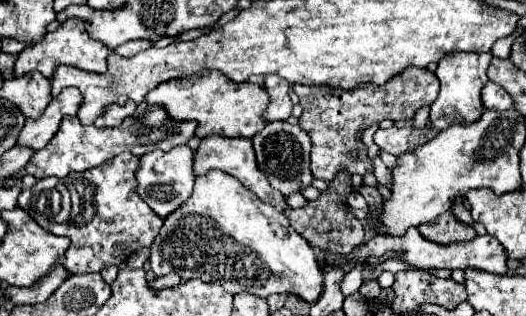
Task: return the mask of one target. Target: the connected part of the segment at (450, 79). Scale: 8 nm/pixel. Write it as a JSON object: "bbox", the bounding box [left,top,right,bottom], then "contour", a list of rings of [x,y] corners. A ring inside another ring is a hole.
{"bbox":[431,53,491,131],"contour":[[[451,53],[445,55],[437,65],[437,79],[441,81],[439,97],[431,103],[431,127],[443,131],[453,123],[473,123],[481,117],[481,89],[487,83],[487,69],[491,63],[491,53],[473,55],[473,53]]]}

